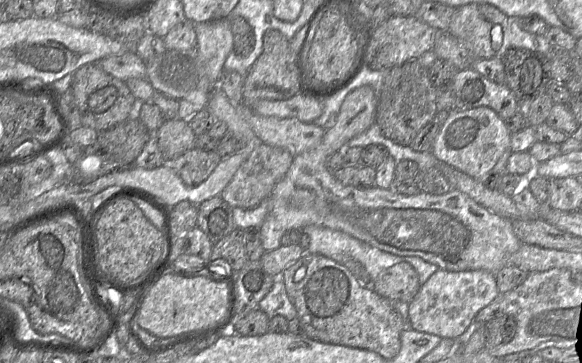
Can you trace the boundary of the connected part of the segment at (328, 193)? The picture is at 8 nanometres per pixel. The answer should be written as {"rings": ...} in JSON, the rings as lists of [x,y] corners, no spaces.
{"rings":[[[369,85],[350,92],[344,99],[332,126],[325,129],[321,142],[315,147],[293,157],[284,177],[274,186],[269,196],[267,216],[258,230],[264,252],[281,246],[281,239],[289,230],[302,230],[319,226],[346,233],[384,252],[399,256],[416,256],[433,263],[440,269],[465,271],[480,269],[495,274],[522,245],[513,229],[513,219],[497,214],[476,202],[468,194],[453,189],[444,194],[423,192],[404,195],[392,189],[377,186],[360,188],[345,185],[336,179],[326,162],[336,152],[344,149],[351,138],[367,130],[375,121],[378,97]]]}

